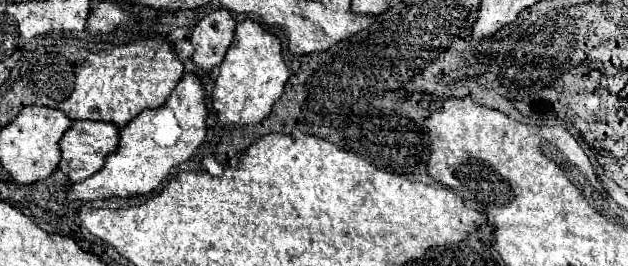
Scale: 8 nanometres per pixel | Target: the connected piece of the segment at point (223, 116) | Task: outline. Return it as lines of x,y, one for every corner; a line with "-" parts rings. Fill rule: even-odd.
250,18
242,20
236,26
234,40
220,64
220,76
216,78
214,110
218,112
218,122
222,126
260,122
270,114
272,104
282,96
288,78
290,72
282,60
280,38

